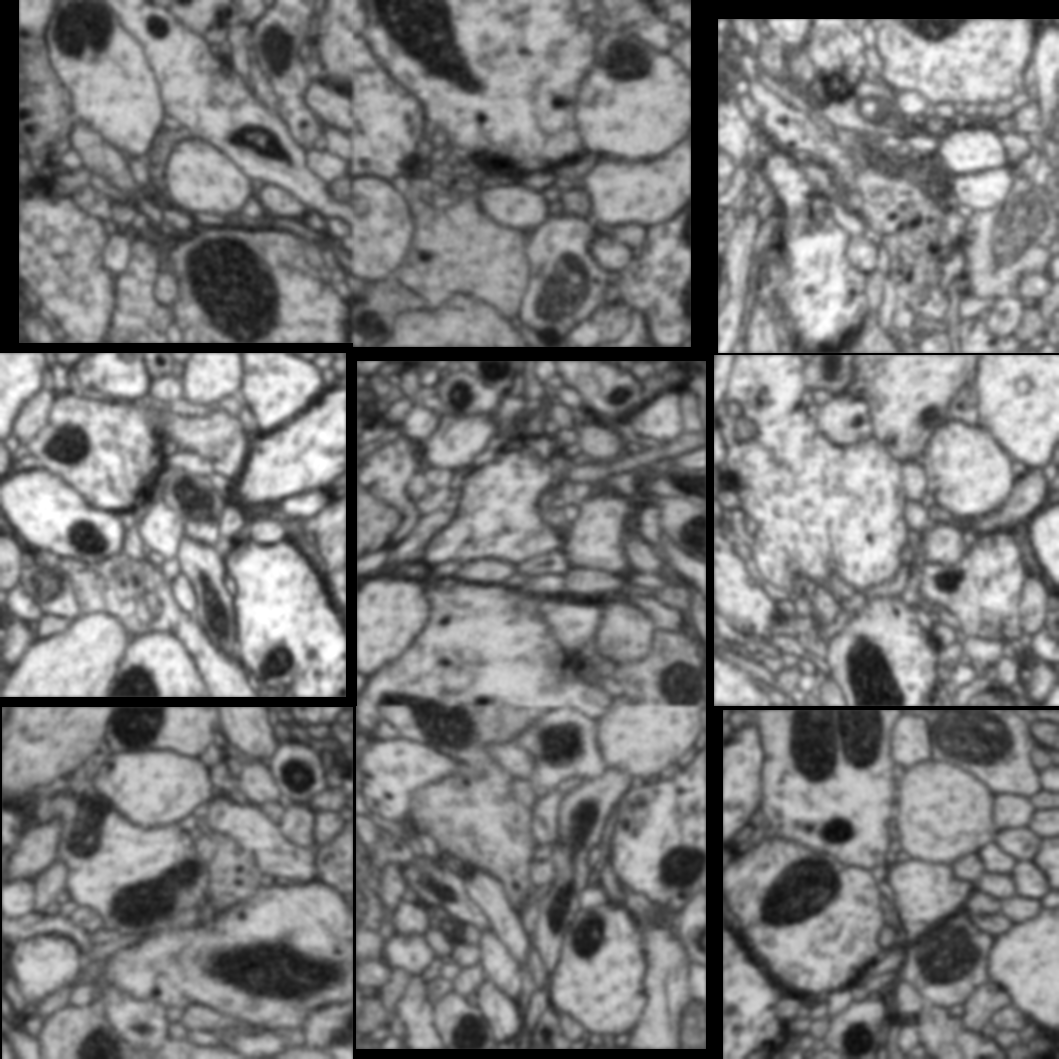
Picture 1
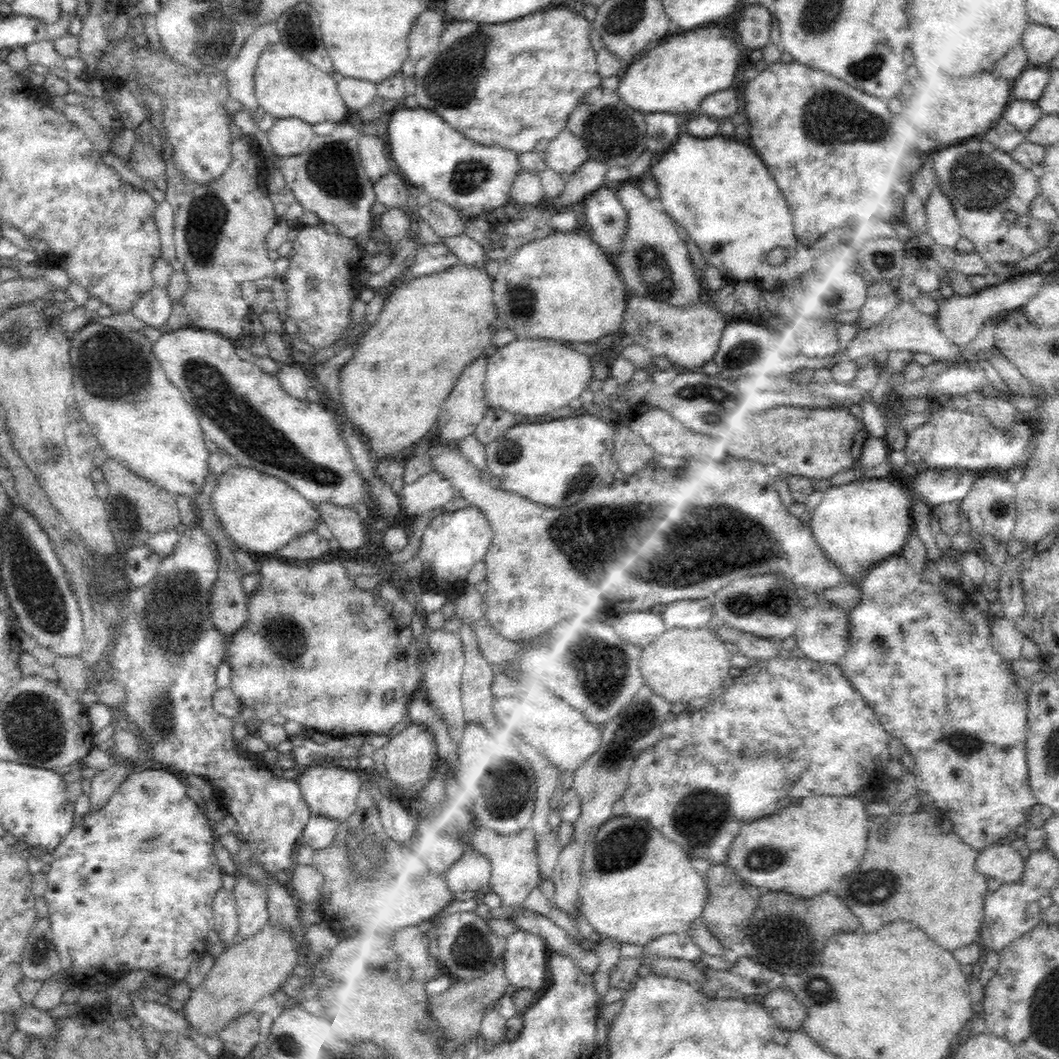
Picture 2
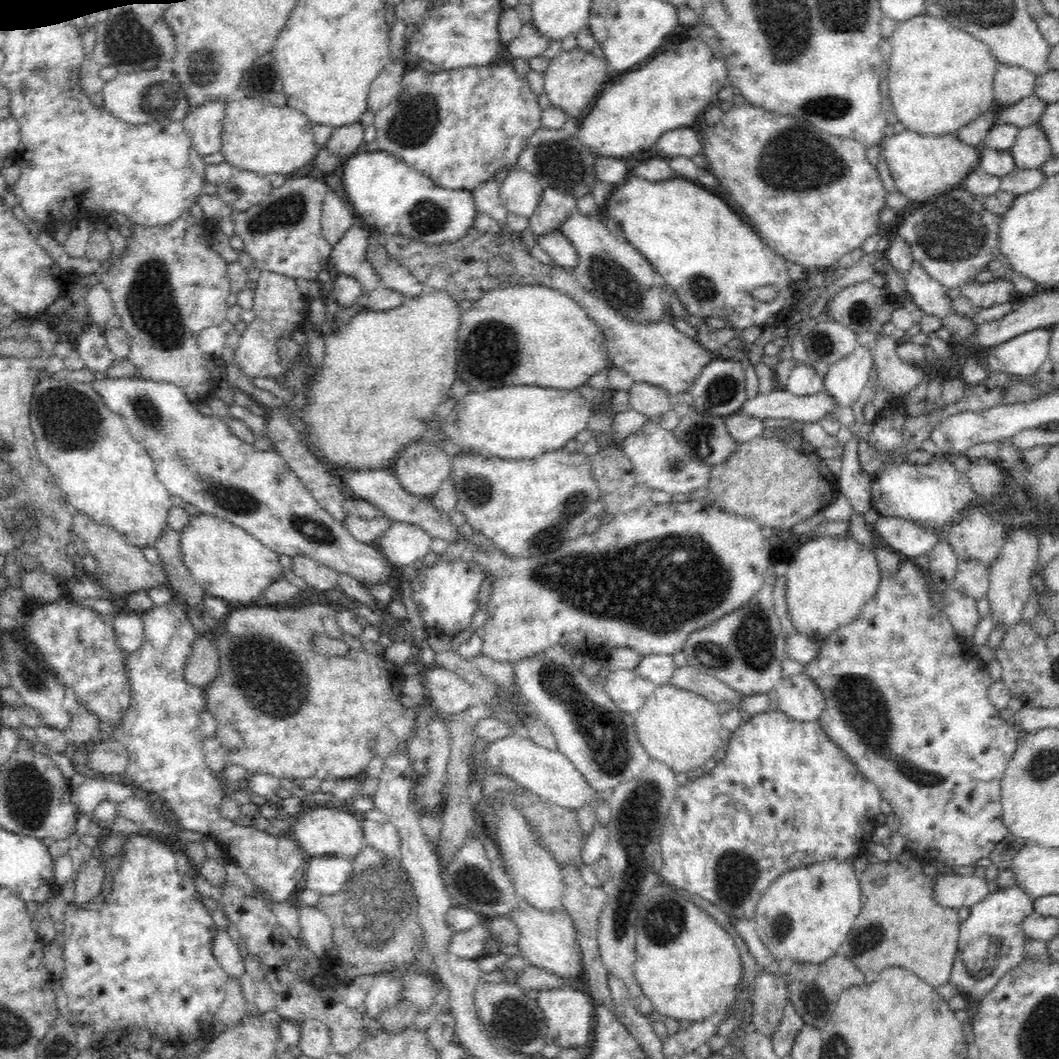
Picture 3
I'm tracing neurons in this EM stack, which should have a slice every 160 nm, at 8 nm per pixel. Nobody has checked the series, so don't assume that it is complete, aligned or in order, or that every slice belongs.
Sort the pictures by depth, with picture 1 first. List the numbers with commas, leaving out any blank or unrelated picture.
1, 3, 2

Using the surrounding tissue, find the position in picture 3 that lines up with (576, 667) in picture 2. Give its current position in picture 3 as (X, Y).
(577, 722)

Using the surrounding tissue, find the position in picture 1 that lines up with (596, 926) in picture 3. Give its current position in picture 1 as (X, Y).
(532, 925)

